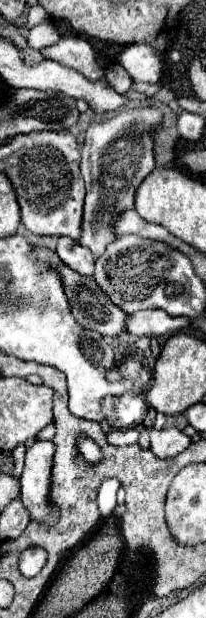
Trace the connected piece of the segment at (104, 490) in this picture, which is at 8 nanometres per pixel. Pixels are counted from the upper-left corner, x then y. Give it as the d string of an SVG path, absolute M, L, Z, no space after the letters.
M116 477L104 479L98 489L98 507L102 513L102 519L108 519L116 507L116 491L120 489L120 481Z

